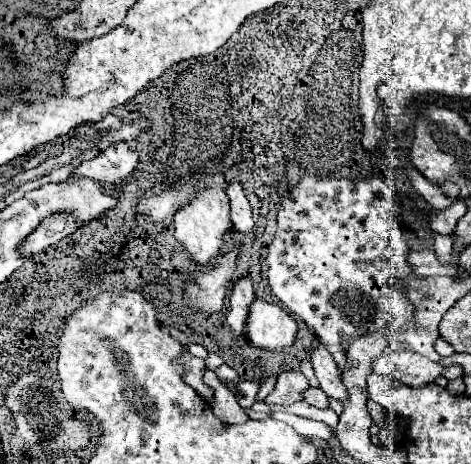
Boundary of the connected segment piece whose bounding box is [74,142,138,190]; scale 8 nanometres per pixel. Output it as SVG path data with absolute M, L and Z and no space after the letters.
M114 142L114 146L106 148L104 154L90 162L82 162L74 174L88 176L104 184L108 190L114 188L114 184L122 182L122 176L126 176L138 162L136 152L130 152L130 146L126 142Z

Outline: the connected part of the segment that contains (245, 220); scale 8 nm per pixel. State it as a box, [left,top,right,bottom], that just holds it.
[226,182,254,234]

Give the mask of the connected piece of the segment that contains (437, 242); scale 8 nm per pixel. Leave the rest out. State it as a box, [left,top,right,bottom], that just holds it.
[434,234,453,264]

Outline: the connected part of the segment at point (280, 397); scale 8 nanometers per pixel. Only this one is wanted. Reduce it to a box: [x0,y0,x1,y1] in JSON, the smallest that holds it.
[266,372,308,406]

